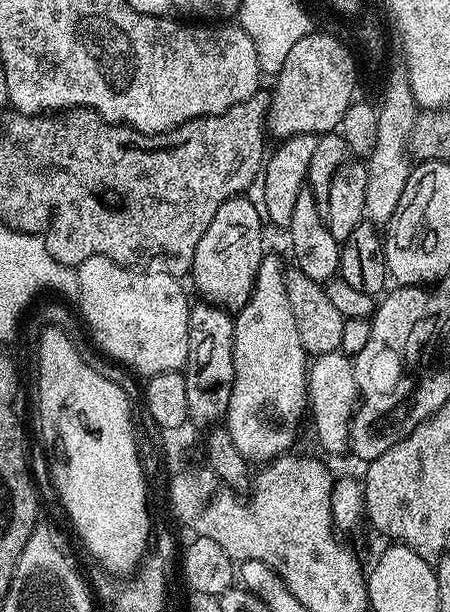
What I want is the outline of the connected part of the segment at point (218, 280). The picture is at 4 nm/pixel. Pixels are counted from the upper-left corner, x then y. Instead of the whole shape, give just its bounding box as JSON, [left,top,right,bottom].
[190,195,266,310]

